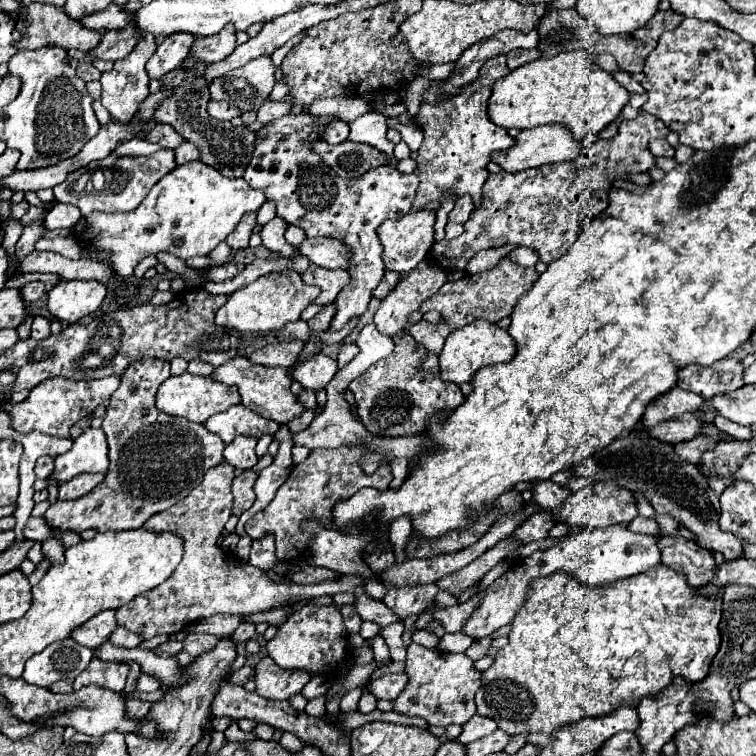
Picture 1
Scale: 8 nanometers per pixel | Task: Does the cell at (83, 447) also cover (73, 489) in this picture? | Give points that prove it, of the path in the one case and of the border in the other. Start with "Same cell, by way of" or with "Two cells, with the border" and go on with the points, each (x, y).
Two cells, with the border (59, 486), (84, 473), (94, 474), (102, 472), (105, 474)

